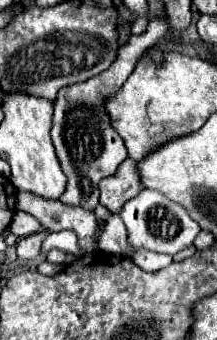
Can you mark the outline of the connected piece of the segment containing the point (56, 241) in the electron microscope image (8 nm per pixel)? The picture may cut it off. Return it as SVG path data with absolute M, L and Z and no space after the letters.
M57 231L49 233L47 239L41 243L41 253L47 255L51 249L61 249L67 253L73 253L79 257L79 245L77 245L77 235L73 231Z

